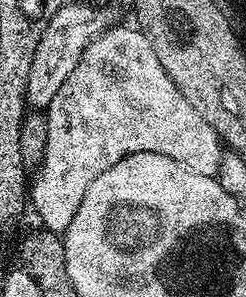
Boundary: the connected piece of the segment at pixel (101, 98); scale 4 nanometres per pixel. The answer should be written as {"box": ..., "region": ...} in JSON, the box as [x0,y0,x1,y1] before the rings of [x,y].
{"box":[31,25,223,232],"region":[[[132,25],[130,26],[117,26],[114,30],[113,27],[104,30],[83,52],[79,64],[75,64],[75,72],[71,72],[71,76],[67,76],[67,84],[63,84],[63,88],[59,88],[59,93],[55,95],[51,107],[51,125],[47,132],[45,159],[41,162],[39,173],[36,175],[38,178],[34,182],[32,179],[31,182],[31,210],[32,213],[33,210],[37,213],[37,218],[41,221],[38,223],[46,230],[63,232],[67,229],[71,220],[75,220],[75,212],[79,212],[79,204],[83,204],[83,196],[87,196],[87,188],[91,188],[91,180],[95,180],[95,176],[103,176],[103,172],[107,172],[107,168],[111,168],[111,164],[119,164],[119,160],[132,154],[155,152],[163,156],[171,156],[171,160],[179,160],[179,164],[191,168],[191,172],[199,172],[199,176],[214,176],[220,171],[223,143],[217,137],[215,128],[211,128],[207,121],[199,116],[199,112],[195,108],[191,108],[191,105],[183,98],[182,92],[179,92],[179,88],[163,70],[162,64],[159,64],[159,59],[155,56],[155,51],[148,43],[144,32]]]}

